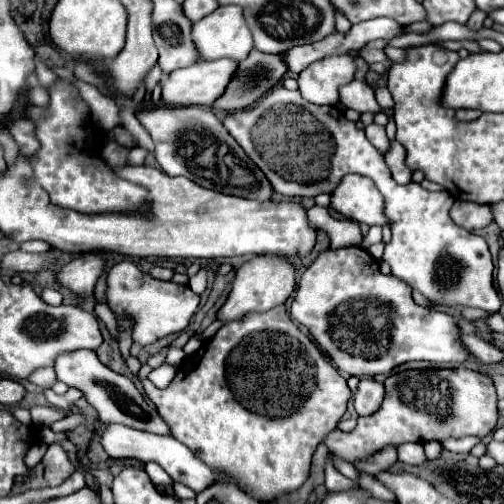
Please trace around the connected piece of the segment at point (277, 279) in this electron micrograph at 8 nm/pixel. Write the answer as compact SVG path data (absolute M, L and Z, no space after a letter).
M257 257L251 259L247 263L243 263L237 269L235 281L233 281L233 289L225 301L225 305L217 311L217 321L221 323L229 323L229 321L237 321L243 319L249 313L259 313L259 311L269 311L277 305L283 305L289 295L295 289L295 269L289 261L285 261L283 257Z

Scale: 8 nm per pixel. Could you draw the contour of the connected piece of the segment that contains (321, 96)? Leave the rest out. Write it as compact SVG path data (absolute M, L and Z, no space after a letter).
M329 55L305 67L299 73L297 83L303 99L315 105L337 105L339 103L339 87L347 85L355 79L355 57L345 55Z

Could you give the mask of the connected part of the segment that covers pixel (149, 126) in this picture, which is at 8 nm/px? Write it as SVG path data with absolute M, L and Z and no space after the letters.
M175 107L153 109L137 113L141 125L151 133L155 141L155 159L167 175L183 175L193 179L201 187L221 191L225 195L237 195L243 199L269 201L273 187L265 173L245 155L239 143L227 133L223 123L205 107Z

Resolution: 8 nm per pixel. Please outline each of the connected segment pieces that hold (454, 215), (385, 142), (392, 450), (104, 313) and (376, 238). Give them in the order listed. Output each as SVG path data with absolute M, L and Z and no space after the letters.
M455 201L453 207L451 207L451 219L467 229L467 231L473 231L473 229L481 229L485 227L487 223L493 221L493 215L491 215L491 209L489 205L477 205L477 203L465 203L465 201Z
M371 123L369 127L365 127L365 133L367 133L367 139L369 139L383 155L389 151L391 141L389 141L387 135L385 135L385 127L379 127L379 125Z
M389 445L389 447L383 447L381 451L365 457L363 461L353 463L353 465L355 465L357 469L369 473L369 475L375 475L375 473L381 473L381 471L389 469L395 461L397 461L397 447Z
M95 303L95 315L105 323L105 327L109 329L111 337L115 341L119 341L119 335L117 335L117 323L115 323L115 315L111 313L111 309L107 307L107 303Z
M370 227L369 232L363 238L364 249L368 249L371 245L382 241L382 227Z

